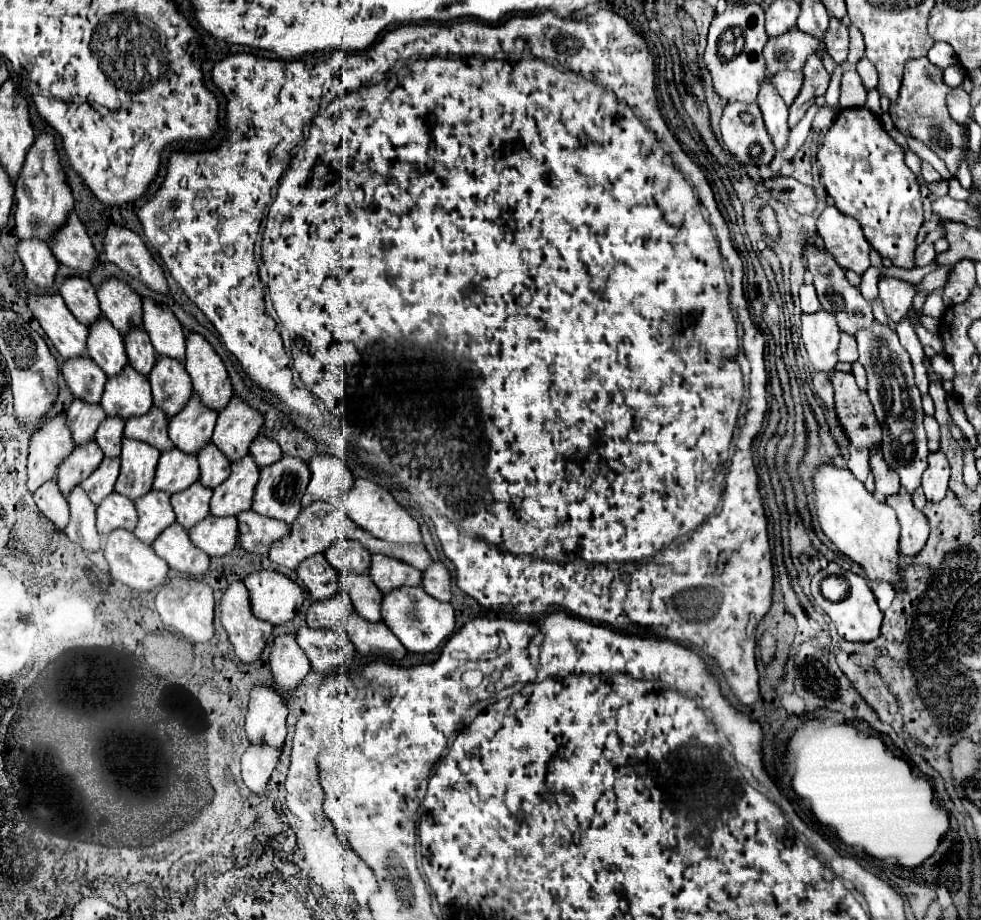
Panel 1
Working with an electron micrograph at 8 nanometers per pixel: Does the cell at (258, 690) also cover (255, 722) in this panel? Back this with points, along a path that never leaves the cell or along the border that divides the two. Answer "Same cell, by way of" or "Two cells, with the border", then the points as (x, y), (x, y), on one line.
Same cell, by way of (266, 706)

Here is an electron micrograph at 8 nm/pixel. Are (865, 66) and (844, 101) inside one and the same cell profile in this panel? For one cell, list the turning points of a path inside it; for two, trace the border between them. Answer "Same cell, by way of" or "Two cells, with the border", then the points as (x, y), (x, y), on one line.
Two cells, with the border (855, 67), (857, 73), (859, 73), (859, 75), (861, 76), (861, 79), (863, 80), (863, 83), (865, 84), (867, 91)

